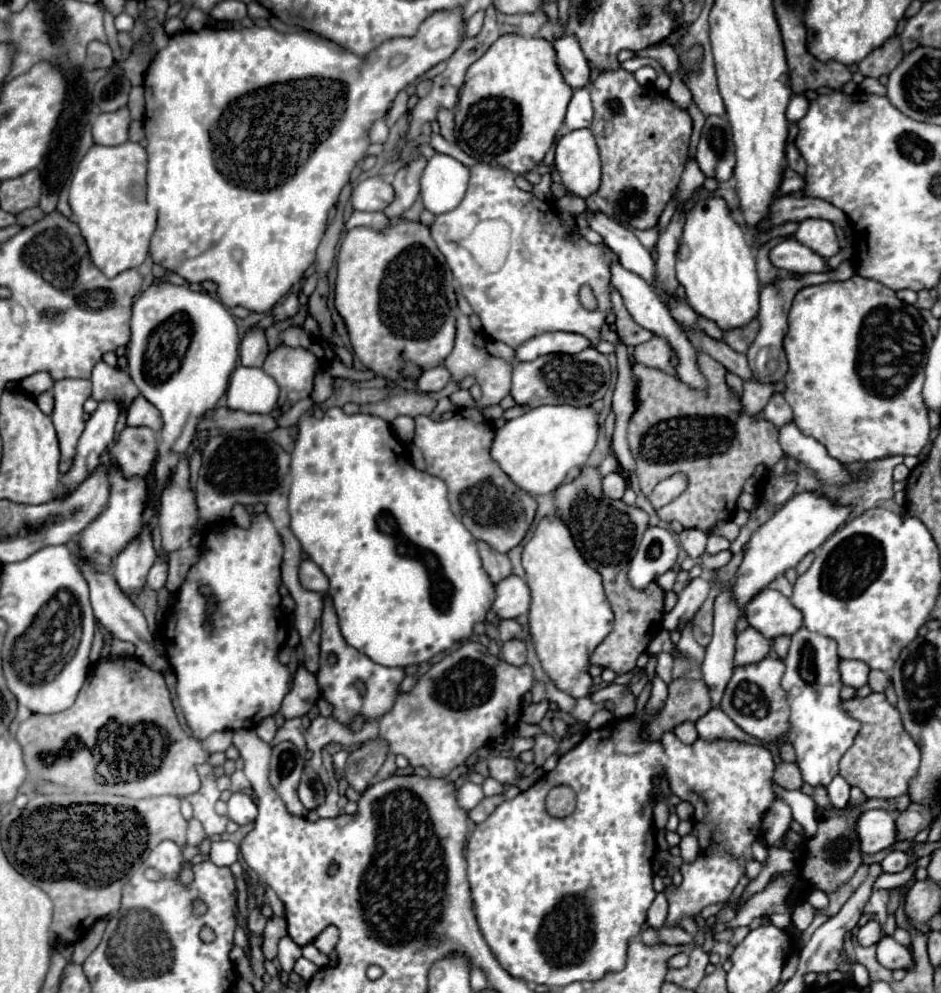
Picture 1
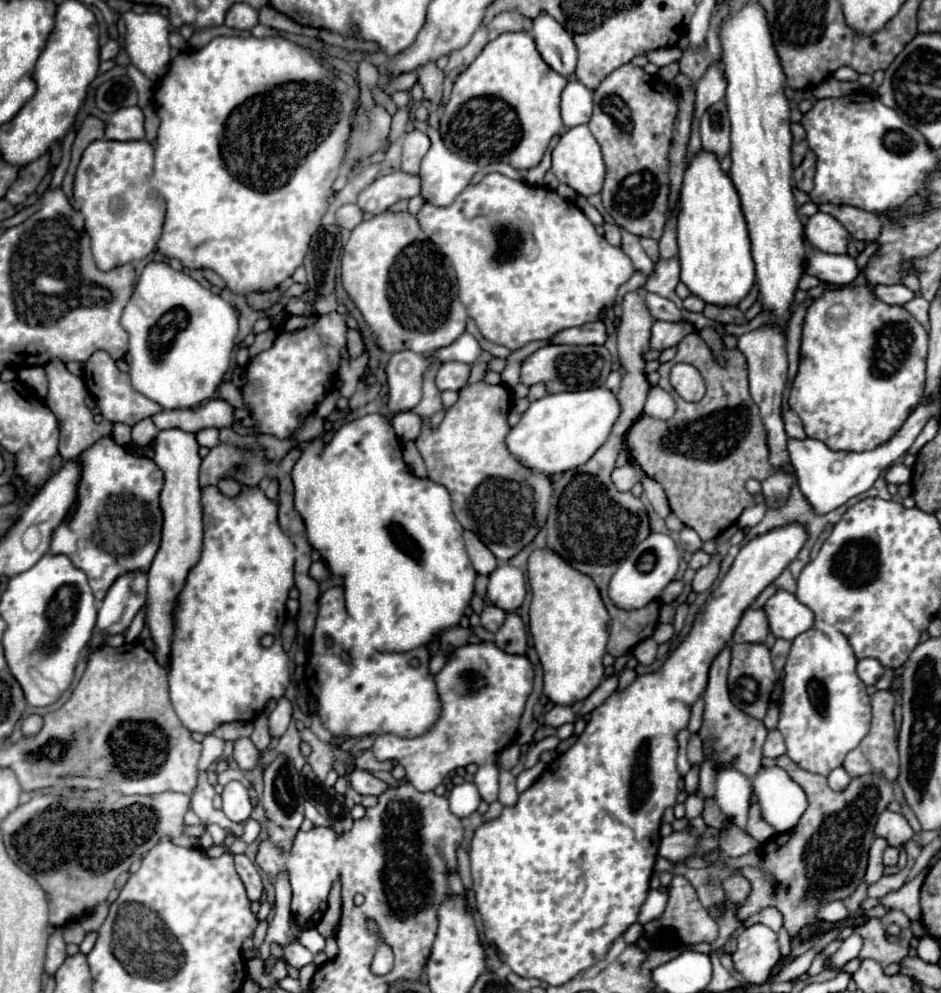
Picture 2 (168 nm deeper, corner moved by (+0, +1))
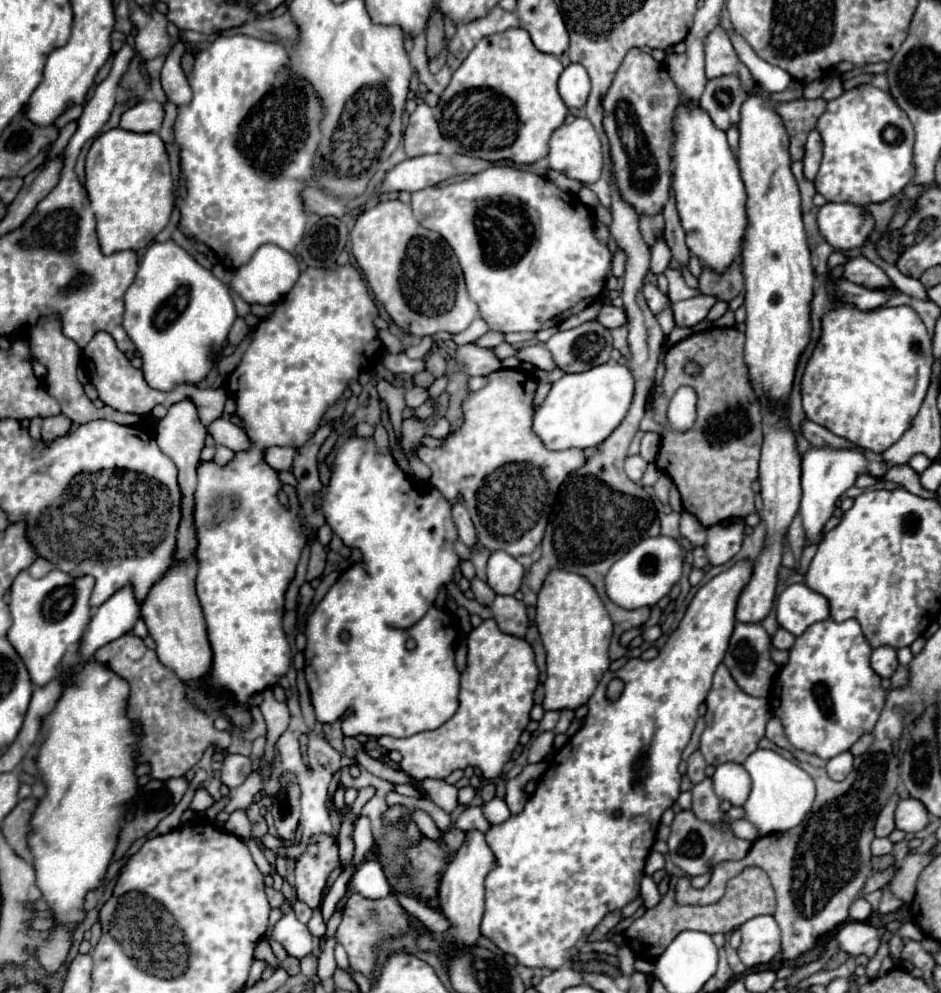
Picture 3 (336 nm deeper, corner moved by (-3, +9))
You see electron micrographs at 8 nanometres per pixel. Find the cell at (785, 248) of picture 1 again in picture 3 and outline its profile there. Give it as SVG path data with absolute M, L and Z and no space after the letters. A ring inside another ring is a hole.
M853 257L845 263L845 279L863 285L867 289L893 289L891 279L881 267L871 263L867 257Z

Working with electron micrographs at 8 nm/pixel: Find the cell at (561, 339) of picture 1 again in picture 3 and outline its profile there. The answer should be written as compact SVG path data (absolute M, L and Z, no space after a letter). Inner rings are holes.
M605 305L597 317L607 329L615 329L627 323L627 313L623 307L613 307L613 305Z

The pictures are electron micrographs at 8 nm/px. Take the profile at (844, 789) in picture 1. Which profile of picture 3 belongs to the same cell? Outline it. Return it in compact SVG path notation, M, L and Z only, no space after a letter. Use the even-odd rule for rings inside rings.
M851 751L839 753L837 757L833 757L833 759L827 761L827 773L835 781L843 781L849 775L851 767L853 767L853 755L851 755Z

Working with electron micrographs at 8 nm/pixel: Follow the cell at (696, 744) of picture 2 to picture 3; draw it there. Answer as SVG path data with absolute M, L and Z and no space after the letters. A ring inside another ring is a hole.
M695 751L687 759L687 777L689 777L689 781L693 785L697 785L697 783L701 783L705 779L705 767L707 767L707 763L705 763L705 759L703 759L703 755L699 751Z

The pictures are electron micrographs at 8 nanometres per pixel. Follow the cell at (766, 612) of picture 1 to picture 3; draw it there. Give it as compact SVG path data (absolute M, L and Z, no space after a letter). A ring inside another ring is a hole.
M805 583L789 585L777 599L777 621L793 635L823 619L829 619L829 601Z

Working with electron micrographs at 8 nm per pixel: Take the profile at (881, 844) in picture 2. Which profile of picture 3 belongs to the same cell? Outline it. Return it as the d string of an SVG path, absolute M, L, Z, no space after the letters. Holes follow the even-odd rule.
M895 791L891 795L891 799L887 801L887 805L881 809L881 813L877 815L877 825L875 825L875 835L877 837L889 837L889 833L895 829L895 821L893 821L893 813L899 801L899 793Z

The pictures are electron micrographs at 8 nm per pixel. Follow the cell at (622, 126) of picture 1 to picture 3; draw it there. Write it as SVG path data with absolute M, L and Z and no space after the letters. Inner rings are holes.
M631 49L621 63L611 89L603 99L603 127L609 137L611 145L611 159L613 159L613 173L619 185L619 191L625 201L629 201L637 213L657 213L669 199L671 187L671 121L679 101L679 89L675 87L673 79L667 73L665 63L655 61L649 53L641 49Z

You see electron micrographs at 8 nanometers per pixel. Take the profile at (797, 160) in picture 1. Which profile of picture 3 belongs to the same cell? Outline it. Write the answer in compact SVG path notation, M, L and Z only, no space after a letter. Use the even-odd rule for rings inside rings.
M795 99L791 103L777 103L775 111L781 117L787 133L789 133L789 153L791 161L803 159L805 153L805 141L809 131L815 129L815 123L819 115L823 115L827 107L825 99Z

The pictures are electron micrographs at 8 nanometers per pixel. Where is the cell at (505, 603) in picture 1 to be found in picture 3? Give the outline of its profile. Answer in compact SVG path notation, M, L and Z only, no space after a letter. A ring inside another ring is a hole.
M491 555L487 561L487 583L499 595L515 595L523 575L523 565L511 555Z

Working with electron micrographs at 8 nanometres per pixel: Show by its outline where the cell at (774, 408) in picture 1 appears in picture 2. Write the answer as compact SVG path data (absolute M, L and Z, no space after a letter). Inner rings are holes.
M792 409L782 411L782 419L784 419L784 427L786 427L788 437L796 437L796 439L804 439L806 437L806 433L802 429L802 421L796 417L796 413Z

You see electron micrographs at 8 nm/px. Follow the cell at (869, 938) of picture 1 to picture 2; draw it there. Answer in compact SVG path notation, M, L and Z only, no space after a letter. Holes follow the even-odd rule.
M850 935L844 943L842 943L842 947L830 957L830 965L834 965L834 967L844 967L848 961L852 961L852 959L856 959L858 955L860 955L860 947L862 947L862 943L860 943L860 935Z

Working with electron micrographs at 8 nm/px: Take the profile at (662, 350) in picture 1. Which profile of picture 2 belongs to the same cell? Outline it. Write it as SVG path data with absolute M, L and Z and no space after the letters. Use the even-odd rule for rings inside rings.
M656 321L652 327L650 337L650 349L652 351L664 351L674 345L678 345L688 333L692 333L692 323L668 323L668 321Z

